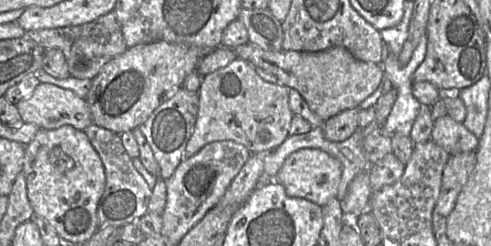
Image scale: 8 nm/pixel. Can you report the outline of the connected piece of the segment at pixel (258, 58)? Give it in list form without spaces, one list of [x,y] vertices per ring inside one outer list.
[[[247,43],[236,47],[234,51],[237,58],[274,75],[279,84],[296,89],[309,108],[324,121],[343,110],[359,107],[378,88],[384,75],[384,70],[378,63],[358,60],[341,46],[319,52],[266,51]]]

